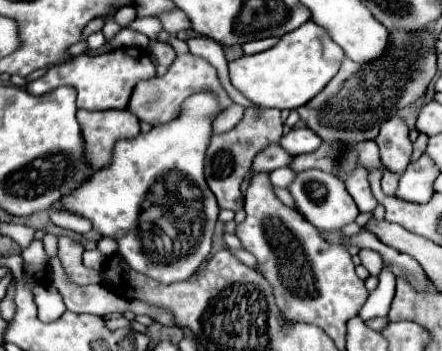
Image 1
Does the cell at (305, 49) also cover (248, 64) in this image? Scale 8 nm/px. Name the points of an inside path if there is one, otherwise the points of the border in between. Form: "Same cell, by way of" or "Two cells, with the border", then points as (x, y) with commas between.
Same cell, by way of (280, 71)

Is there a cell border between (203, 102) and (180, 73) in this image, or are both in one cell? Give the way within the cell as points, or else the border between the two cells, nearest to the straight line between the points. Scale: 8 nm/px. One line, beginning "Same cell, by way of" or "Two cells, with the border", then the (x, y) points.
Two cells, with the border (168, 122), (171, 122), (171, 119), (175, 119), (179, 115), (182, 102), (185, 102), (187, 97), (195, 93), (207, 91), (216, 93), (221, 111)

